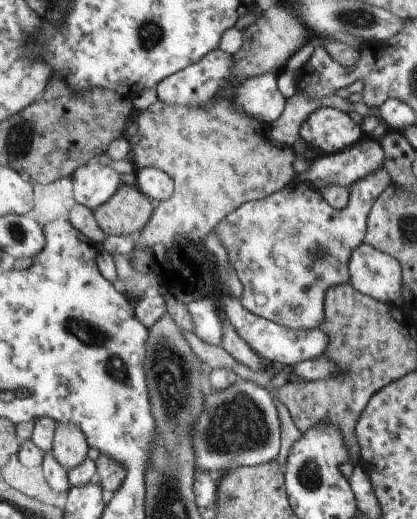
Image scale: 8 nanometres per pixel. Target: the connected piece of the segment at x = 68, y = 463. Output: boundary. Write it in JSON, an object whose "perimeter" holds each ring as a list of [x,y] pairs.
{"perimeter":[[[55,422],[53,454],[56,462],[67,473],[86,460],[88,449],[86,436],[80,432],[80,428],[76,424]]]}

